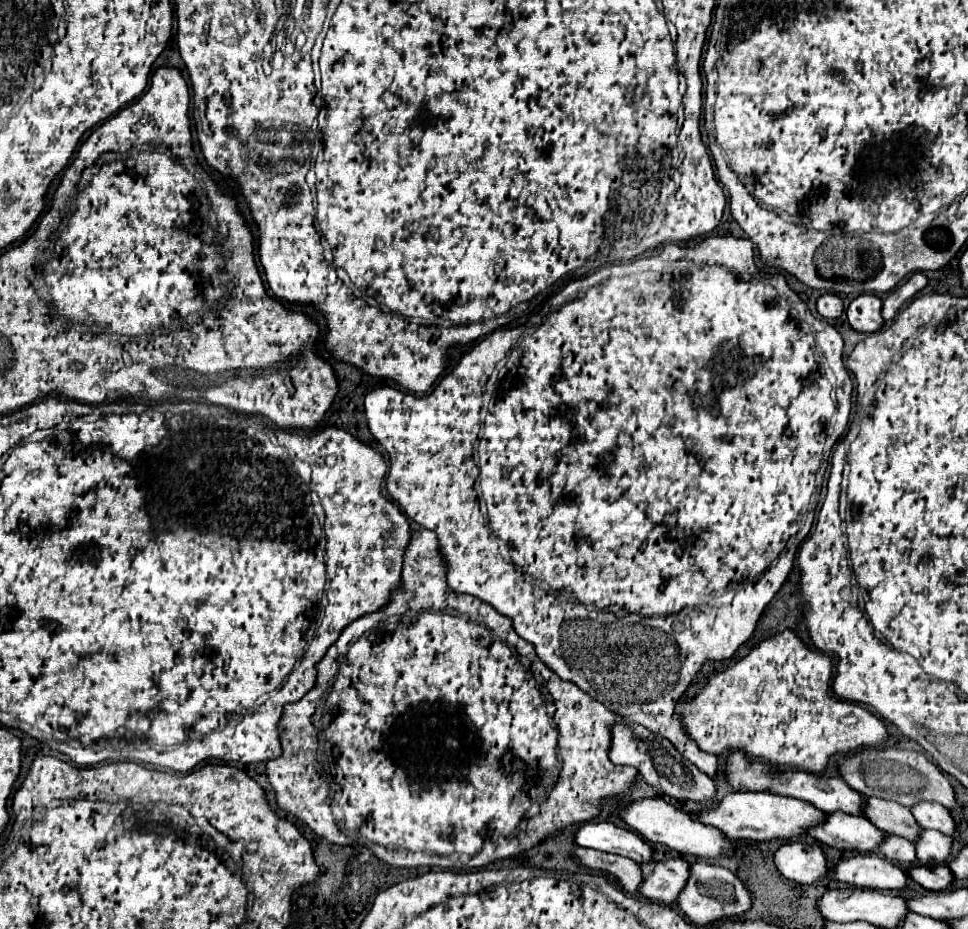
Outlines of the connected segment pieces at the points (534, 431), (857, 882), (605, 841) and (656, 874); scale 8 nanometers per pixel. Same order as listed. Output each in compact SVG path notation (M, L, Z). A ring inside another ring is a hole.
M707 236L701 242L687 246L665 244L659 256L608 264L585 278L572 279L549 302L545 302L543 308L533 318L529 318L527 324L495 330L479 340L475 346L465 350L459 356L455 368L437 382L431 394L401 394L397 388L381 386L365 396L367 426L375 440L389 454L387 490L411 520L437 534L439 554L445 560L447 584L451 586L451 590L477 596L483 602L491 604L503 616L509 616L513 620L515 632L535 646L537 656L557 676L573 682L593 700L605 704L609 710L621 714L623 718L635 720L635 724L643 724L647 730L667 738L687 760L691 760L711 778L717 778L719 774L719 760L713 754L705 754L697 748L693 740L689 740L689 736L681 728L681 722L673 718L675 704L679 696L685 694L705 660L729 658L743 642L749 640L765 606L771 602L771 598L779 592L785 578L789 576L799 549L797 546L801 545L811 531L812 526L805 524L805 516L812 515L813 518L818 504L818 501L811 501L811 496L812 500L816 500L819 495L813 494L817 470L821 466L821 460L830 456L833 446L847 430L853 396L853 380L843 363L844 342L841 334L825 320L813 318L806 303L787 286L783 274L767 274L769 284L765 284L759 276L755 276L755 268L755 250L749 238ZM641 264L667 266L655 270L639 270L637 266ZM501 352L503 356L507 354L505 366L497 374L495 390L487 406L483 438L477 446L479 464L476 464L472 450L477 443L481 426L481 394L485 390L489 374L501 360ZM707 402L715 402L717 406L713 404L709 406L709 412L701 414L699 408L703 410ZM477 472L489 520L483 516L483 512L479 512L479 500L475 496ZM563 474L577 474L577 488L573 482L565 482Z
M863 854L837 862L831 866L829 876L849 886L869 890L903 890L911 882L905 868L877 854Z
M611 822L583 824L575 834L575 842L583 848L593 848L593 850L631 858L643 866L655 862L653 860L655 852L639 834L635 834L629 828L619 828Z
M683 858L657 862L653 866L653 872L651 870L647 872L639 888L639 894L657 904L673 906L675 900L679 898L679 892L683 892L683 884L687 884L689 870L691 864Z

